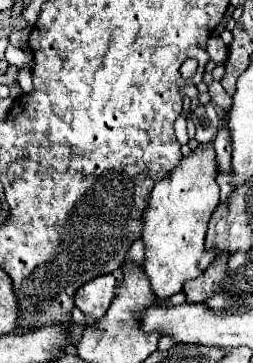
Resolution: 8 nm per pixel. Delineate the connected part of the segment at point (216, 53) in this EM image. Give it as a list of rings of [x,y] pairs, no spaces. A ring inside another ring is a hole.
[[[213,34],[213,36],[209,38],[209,42],[207,42],[207,52],[209,52],[209,56],[211,56],[211,60],[213,60],[215,64],[227,60],[227,46],[225,46],[225,42],[223,42],[217,34]]]

